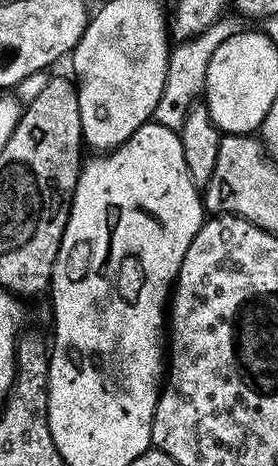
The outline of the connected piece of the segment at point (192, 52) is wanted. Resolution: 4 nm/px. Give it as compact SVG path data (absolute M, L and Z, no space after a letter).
M223 16L213 22L204 32L200 32L194 38L179 41L171 49L168 60L168 76L164 80L164 92L160 92L160 100L154 109L153 121L169 130L184 128L184 116L188 116L188 108L203 97L208 76L208 60L212 60L212 52L228 40L236 32L236 25L230 16Z

